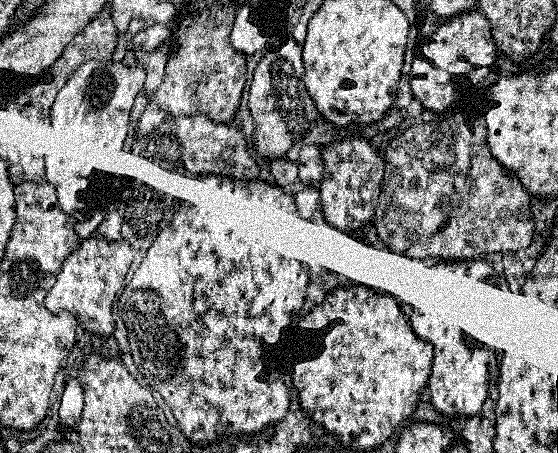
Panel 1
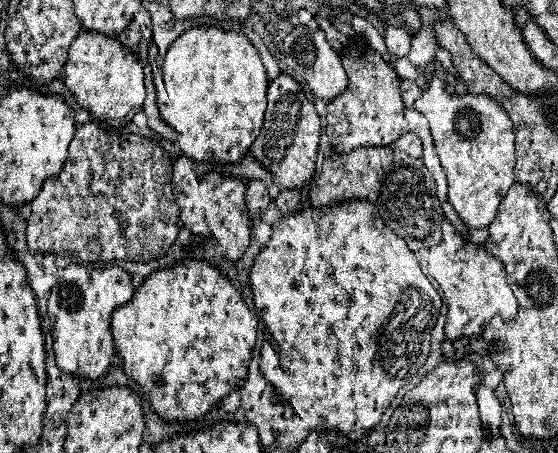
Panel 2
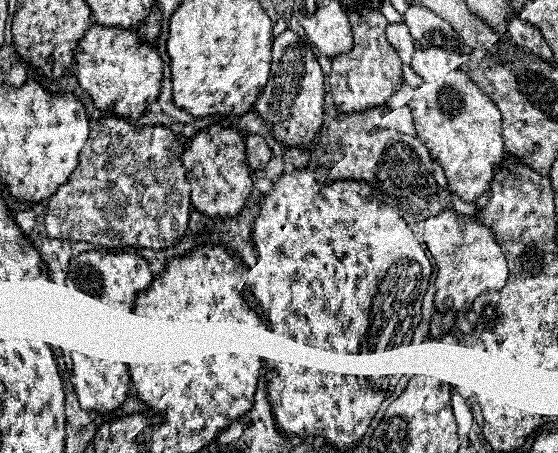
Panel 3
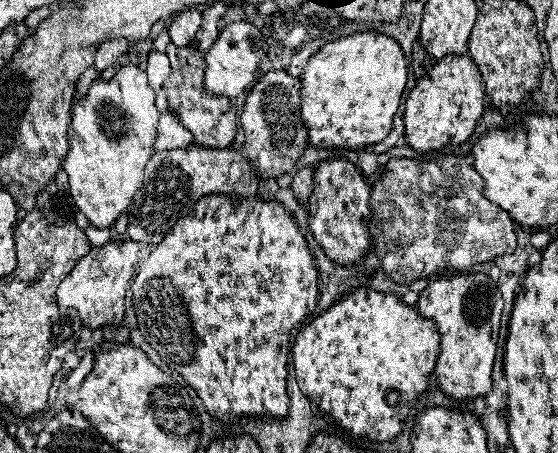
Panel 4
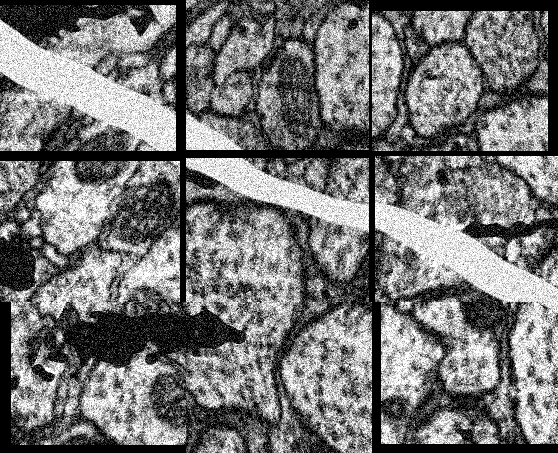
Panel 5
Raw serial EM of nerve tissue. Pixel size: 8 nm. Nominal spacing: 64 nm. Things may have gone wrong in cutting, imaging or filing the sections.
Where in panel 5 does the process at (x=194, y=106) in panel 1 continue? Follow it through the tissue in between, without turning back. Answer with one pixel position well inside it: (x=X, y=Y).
(x=229, y=90)

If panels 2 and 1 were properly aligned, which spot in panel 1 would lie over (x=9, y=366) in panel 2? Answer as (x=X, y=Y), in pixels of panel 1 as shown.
(x=528, y=414)

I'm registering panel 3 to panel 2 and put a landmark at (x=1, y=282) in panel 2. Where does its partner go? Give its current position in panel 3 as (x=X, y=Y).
(x=18, y=265)

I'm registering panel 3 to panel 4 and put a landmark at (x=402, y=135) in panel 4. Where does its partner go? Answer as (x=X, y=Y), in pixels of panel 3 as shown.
(x=156, y=103)

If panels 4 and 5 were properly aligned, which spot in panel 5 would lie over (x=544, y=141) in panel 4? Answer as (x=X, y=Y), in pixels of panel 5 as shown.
(x=542, y=111)

